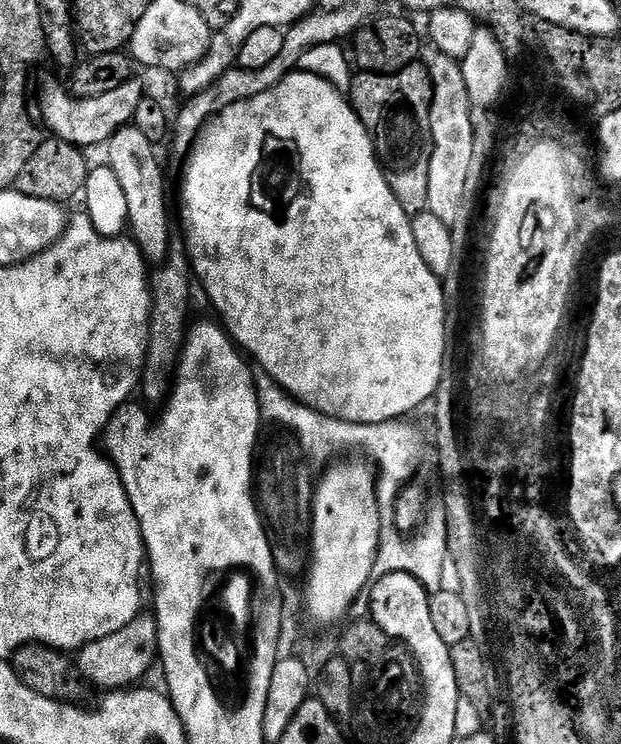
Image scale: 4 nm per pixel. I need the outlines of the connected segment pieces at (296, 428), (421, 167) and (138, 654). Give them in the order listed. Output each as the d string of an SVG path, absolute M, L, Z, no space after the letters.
M261 383L258 388L260 410L265 421L273 420L276 423L273 425L291 430L312 462L316 460L328 462L337 454L344 454L349 450L359 450L367 454L371 463L378 469L376 493L380 499L381 509L391 509L397 503L401 492L412 480L411 476L419 470L420 463L424 460L424 436L420 433L418 425L411 424L411 419L408 418L387 420L381 424L355 424L350 420L339 420L337 416L328 416L317 408L301 403L295 396L285 392L279 384L267 383Z
M417 62L397 72L364 70L353 75L350 103L361 122L368 127L377 157L388 177L398 202L410 214L423 212L428 207L430 170L429 153L420 145L420 124L428 124L432 107L432 78L423 63Z
M141 614L122 630L84 645L77 653L76 664L85 679L90 678L96 685L104 688L103 690L124 690L141 681L139 679L152 664L155 665L158 655L159 635L155 617Z

